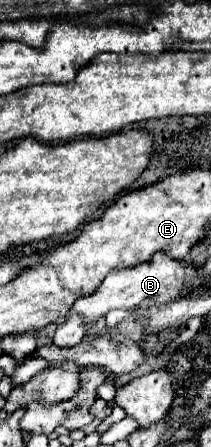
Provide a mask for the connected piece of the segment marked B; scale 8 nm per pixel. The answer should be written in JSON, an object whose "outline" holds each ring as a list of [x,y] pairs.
{"outline":[[[157,252],[145,264],[109,272],[107,278],[97,286],[97,290],[93,294],[81,296],[81,300],[75,300],[69,314],[81,316],[83,324],[93,324],[93,322],[97,322],[97,318],[105,316],[109,310],[115,310],[115,308],[163,306],[167,302],[173,302],[177,296],[181,296],[187,290],[187,282],[189,282],[189,264],[175,260],[175,258],[167,256],[165,252]]]}

